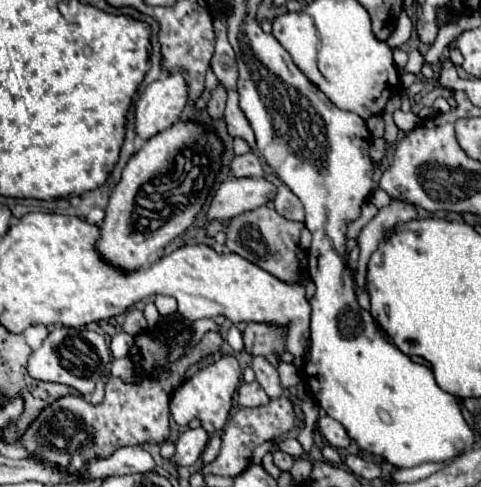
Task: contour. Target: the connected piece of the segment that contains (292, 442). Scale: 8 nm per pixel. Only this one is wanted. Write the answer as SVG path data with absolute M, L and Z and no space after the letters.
M285 439L285 441L281 441L277 447L279 447L281 451L285 451L285 453L289 453L293 459L299 459L299 457L303 455L303 447L301 447L301 443L299 443L297 439Z

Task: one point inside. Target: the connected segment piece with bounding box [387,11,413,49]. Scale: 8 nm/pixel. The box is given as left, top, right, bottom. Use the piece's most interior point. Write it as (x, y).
(402, 32)

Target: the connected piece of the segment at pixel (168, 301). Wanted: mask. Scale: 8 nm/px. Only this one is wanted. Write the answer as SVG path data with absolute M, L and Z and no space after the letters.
M157 295L155 305L157 305L161 315L171 315L171 313L177 311L177 301L173 297L169 297L169 295Z

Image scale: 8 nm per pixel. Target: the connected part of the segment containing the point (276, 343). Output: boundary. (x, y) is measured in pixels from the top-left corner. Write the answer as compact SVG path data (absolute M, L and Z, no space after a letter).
M249 323L243 333L243 341L249 355L265 355L273 365L277 365L281 353L285 351L285 329Z

